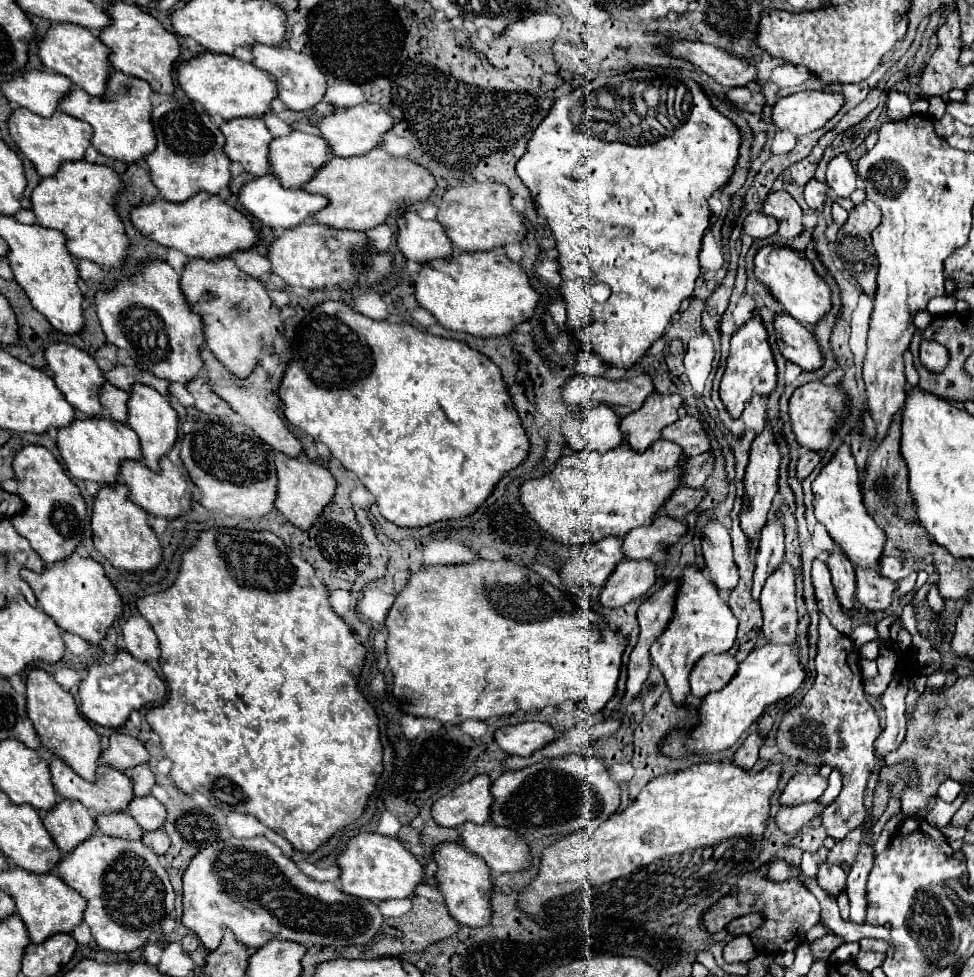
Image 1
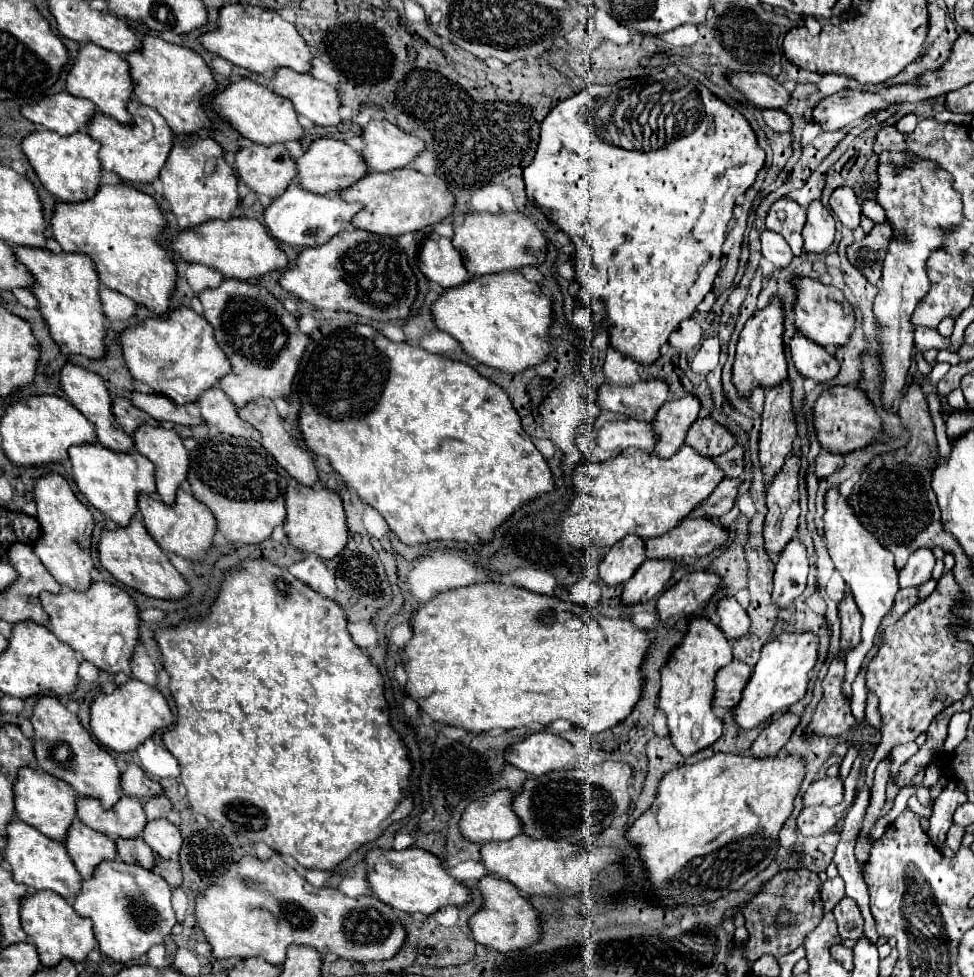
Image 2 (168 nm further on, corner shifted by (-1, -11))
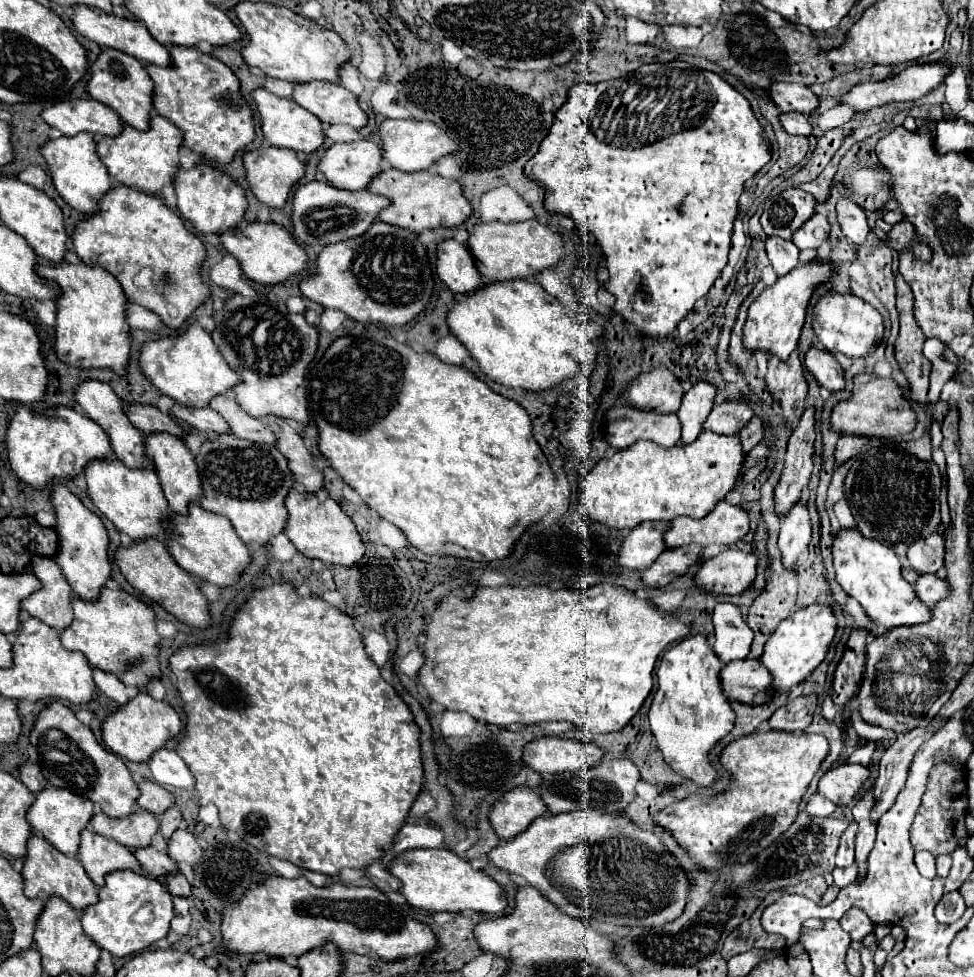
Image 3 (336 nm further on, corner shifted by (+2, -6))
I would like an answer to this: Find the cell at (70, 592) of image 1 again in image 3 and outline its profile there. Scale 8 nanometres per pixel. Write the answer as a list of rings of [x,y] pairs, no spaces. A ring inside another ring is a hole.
[[[101,588],[95,602],[75,596],[71,604],[75,620],[61,632],[65,648],[85,654],[91,666],[113,672],[125,686],[145,686],[151,678],[161,676],[157,660],[161,636],[155,630],[155,614],[145,602],[125,590]]]

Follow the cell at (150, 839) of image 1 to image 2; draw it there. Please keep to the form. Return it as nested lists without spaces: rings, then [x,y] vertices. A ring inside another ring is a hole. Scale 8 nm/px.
[[[156,857],[156,865],[154,865],[152,871],[156,875],[160,875],[172,887],[180,887],[180,883],[182,883],[182,871],[180,871],[178,861],[168,861],[168,859]]]

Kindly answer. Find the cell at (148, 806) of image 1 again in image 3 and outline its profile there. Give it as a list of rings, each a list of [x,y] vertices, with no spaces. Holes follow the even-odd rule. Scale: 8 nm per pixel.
[[[175,830],[173,836],[167,840],[167,854],[185,866],[193,866],[201,860],[201,846],[197,844],[195,836],[189,830]]]

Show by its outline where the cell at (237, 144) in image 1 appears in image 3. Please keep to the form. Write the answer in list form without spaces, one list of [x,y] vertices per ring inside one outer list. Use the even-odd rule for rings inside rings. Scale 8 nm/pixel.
[[[261,146],[257,150],[249,150],[243,154],[243,164],[247,172],[247,184],[251,192],[269,208],[281,208],[291,192],[291,188],[303,178],[305,166],[293,150],[277,148],[277,146]]]

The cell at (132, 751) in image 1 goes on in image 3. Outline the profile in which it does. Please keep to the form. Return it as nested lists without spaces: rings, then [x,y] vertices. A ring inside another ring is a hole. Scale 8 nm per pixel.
[[[141,780],[137,786],[139,786],[139,792],[141,792],[141,796],[137,798],[139,808],[151,810],[153,814],[161,814],[161,810],[167,810],[169,806],[173,806],[171,792],[167,792],[159,784],[155,784],[151,780]]]

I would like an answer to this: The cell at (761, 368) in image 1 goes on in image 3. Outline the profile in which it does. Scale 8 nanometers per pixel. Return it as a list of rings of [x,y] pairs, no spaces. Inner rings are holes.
[[[805,264],[805,266],[793,268],[789,274],[781,276],[773,286],[767,286],[761,292],[761,296],[749,306],[747,322],[743,328],[745,350],[751,350],[751,352],[765,350],[771,356],[777,356],[779,360],[787,360],[789,354],[797,346],[811,292],[817,284],[821,284],[829,276],[831,276],[829,264]]]

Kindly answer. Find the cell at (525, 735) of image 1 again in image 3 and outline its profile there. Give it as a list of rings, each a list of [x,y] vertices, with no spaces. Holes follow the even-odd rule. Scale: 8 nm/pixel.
[[[541,736],[525,744],[523,762],[539,774],[589,770],[601,762],[605,752],[593,742],[579,742],[557,736]]]

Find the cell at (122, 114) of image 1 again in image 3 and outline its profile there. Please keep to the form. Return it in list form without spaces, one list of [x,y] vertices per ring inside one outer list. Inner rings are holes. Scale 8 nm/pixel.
[[[153,114],[149,122],[149,130],[139,132],[133,126],[123,124],[121,134],[117,136],[101,136],[97,142],[97,154],[101,162],[109,168],[109,174],[113,174],[121,184],[131,188],[143,188],[149,194],[161,192],[163,184],[173,180],[173,174],[179,168],[179,146],[183,142],[181,130],[169,122],[167,118]]]

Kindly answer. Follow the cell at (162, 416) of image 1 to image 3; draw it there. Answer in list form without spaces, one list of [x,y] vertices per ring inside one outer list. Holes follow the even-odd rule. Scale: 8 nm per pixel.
[[[167,432],[147,434],[145,436],[145,456],[161,480],[161,486],[163,486],[163,492],[165,492],[165,498],[169,502],[171,512],[185,514],[189,502],[199,502],[201,480],[199,480],[195,456],[189,452],[189,448],[177,436],[167,434]]]

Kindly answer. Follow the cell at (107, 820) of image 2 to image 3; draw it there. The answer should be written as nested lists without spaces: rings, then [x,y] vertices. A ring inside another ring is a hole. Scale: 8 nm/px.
[[[135,810],[125,818],[109,818],[103,812],[93,814],[89,822],[95,834],[107,836],[127,848],[141,848],[151,844],[151,836],[159,830],[157,816],[149,810]]]

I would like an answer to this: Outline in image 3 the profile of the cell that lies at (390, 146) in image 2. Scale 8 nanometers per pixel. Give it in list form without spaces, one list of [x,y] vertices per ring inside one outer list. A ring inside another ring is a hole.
[[[386,119],[379,126],[379,136],[381,136],[383,158],[389,162],[389,166],[403,172],[427,170],[437,158],[457,150],[457,142],[453,142],[441,128],[437,128],[431,122],[417,122],[414,119]]]

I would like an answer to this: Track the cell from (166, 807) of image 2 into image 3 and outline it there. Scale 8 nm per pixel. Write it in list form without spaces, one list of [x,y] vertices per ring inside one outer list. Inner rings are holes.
[[[171,806],[159,816],[159,822],[161,822],[159,832],[163,834],[163,838],[169,838],[169,834],[173,834],[173,830],[177,830],[181,824],[181,810],[177,806]]]

